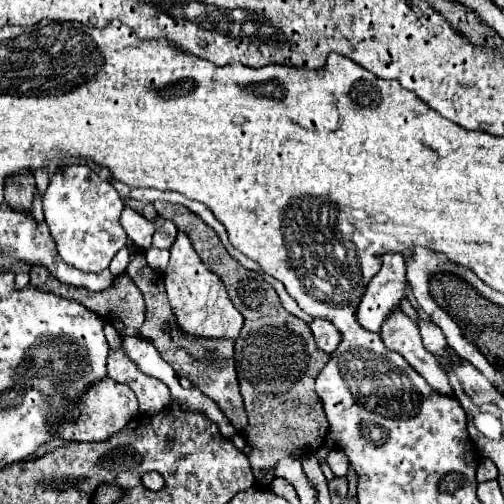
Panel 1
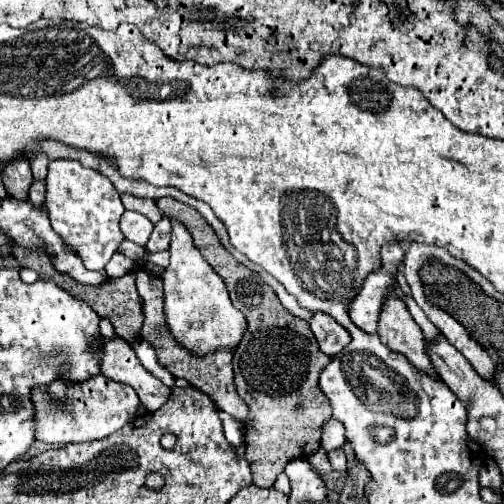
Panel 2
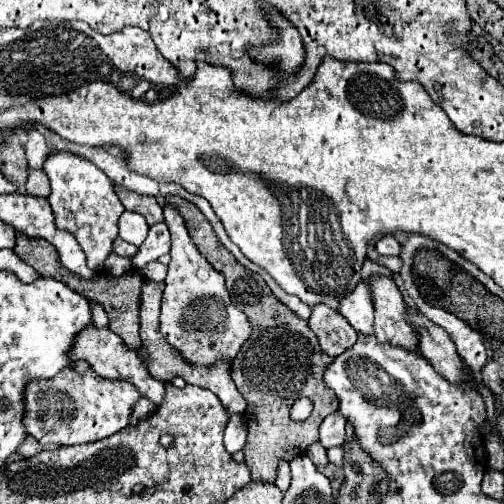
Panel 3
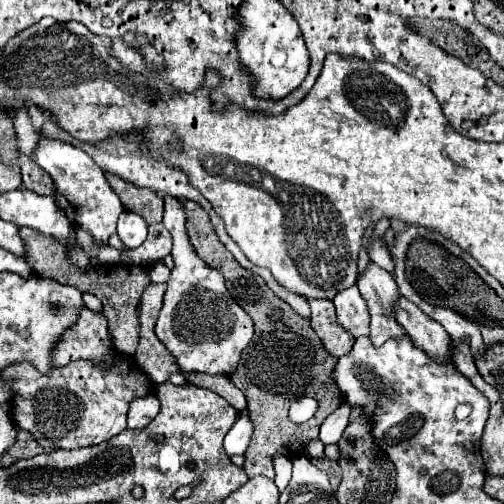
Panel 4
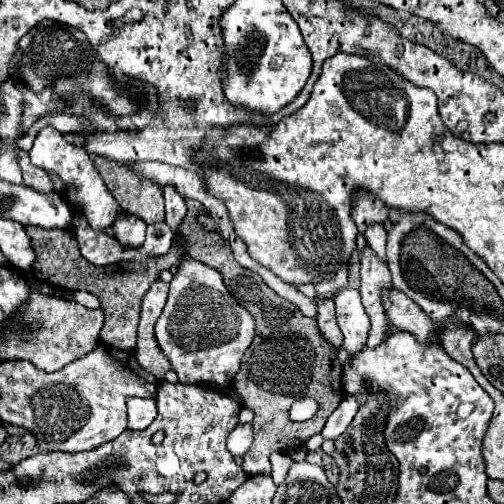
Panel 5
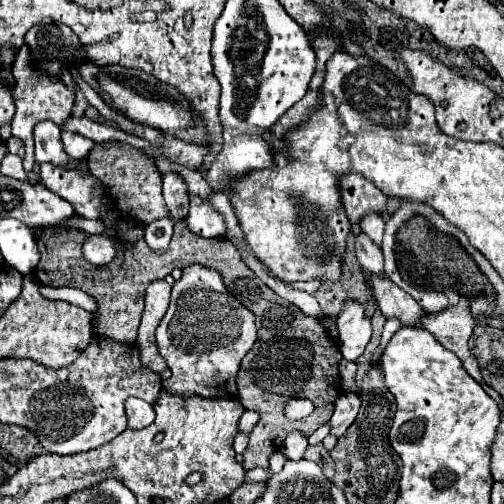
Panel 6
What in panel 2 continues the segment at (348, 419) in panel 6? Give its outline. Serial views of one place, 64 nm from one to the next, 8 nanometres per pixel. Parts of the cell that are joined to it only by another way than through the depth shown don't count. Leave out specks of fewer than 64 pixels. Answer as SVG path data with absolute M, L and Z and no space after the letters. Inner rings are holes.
M328 420L326 424L324 424L324 428L322 428L322 448L326 450L326 452L330 452L330 450L334 450L334 448L342 448L344 446L344 442L346 442L346 438L344 438L344 426L340 426L340 422L338 420Z

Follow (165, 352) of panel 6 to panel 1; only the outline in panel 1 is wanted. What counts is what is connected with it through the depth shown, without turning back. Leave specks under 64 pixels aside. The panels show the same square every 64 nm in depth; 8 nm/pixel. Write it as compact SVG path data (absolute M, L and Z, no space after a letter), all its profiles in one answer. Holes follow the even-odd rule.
M180 230L170 248L170 264L164 272L164 286L172 314L176 316L182 332L214 340L236 340L240 336L240 328L244 324L242 314L230 302L222 280L204 266L204 262L192 248L190 238Z

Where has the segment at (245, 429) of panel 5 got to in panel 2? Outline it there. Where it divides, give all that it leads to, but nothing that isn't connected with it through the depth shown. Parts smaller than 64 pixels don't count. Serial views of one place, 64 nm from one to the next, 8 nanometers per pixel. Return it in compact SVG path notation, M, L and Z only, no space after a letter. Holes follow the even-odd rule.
M220 412L220 420L224 424L224 434L226 434L226 440L232 448L240 448L242 442L244 442L244 426L242 422L238 422L236 418L228 416L226 412Z

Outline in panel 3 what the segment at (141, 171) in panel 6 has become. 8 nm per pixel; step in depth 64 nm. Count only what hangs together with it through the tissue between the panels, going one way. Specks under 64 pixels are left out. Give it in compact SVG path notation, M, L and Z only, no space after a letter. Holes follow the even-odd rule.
M114 184L114 188L126 210L142 214L148 224L156 224L162 220L162 206L154 196L136 196L136 192L128 188L120 188L120 184Z

